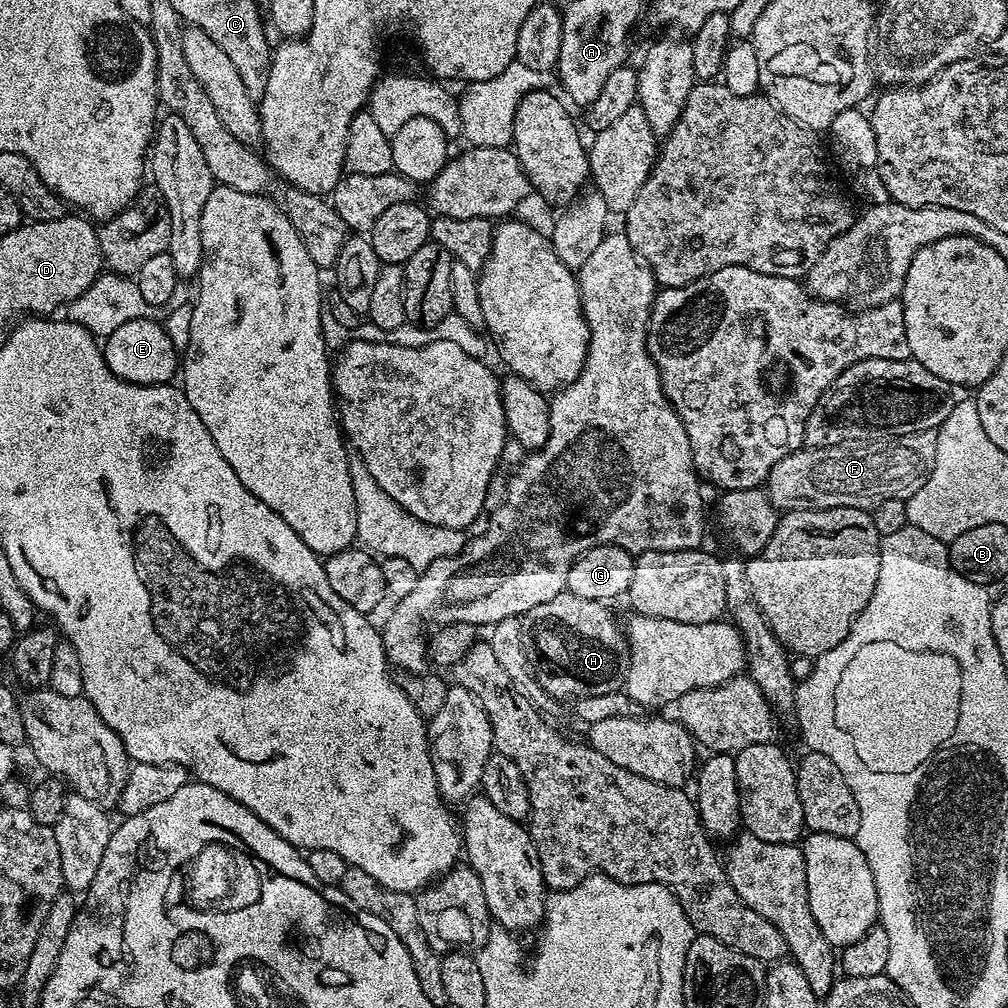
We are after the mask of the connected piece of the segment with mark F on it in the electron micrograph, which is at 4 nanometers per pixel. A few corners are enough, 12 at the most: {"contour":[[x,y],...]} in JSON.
{"contour":[[935,431],[802,447],[770,470],[778,510],[908,501]]}

